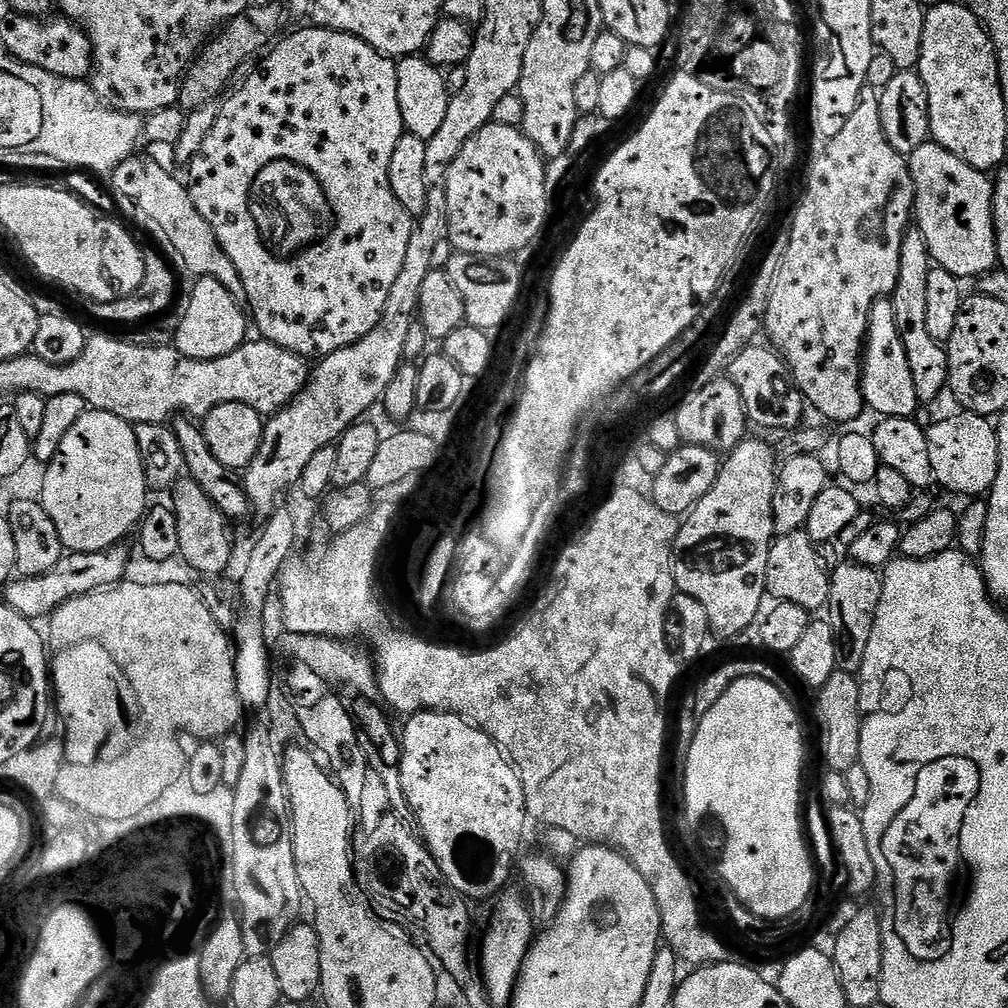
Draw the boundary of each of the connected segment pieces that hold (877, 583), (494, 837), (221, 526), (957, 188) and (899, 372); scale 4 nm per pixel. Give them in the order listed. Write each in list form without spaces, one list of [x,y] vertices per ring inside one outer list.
[[[845,562],[831,569],[826,616],[836,635],[836,667],[839,671],[859,673],[866,658],[866,646],[870,642],[883,586],[881,573],[875,568]]]
[[[414,712],[407,717],[408,725],[402,728],[402,751],[400,753],[400,773],[402,774],[402,790],[406,794],[406,802],[410,809],[411,815],[416,815],[415,827],[422,837],[424,844],[427,845],[436,864],[439,868],[439,875],[444,875],[448,882],[448,888],[453,888],[469,901],[484,900],[487,896],[495,897],[503,893],[504,888],[514,876],[514,865],[521,855],[520,843],[524,840],[524,827],[530,824],[526,798],[524,797],[524,787],[520,781],[520,773],[516,771],[511,760],[508,759],[505,751],[500,745],[492,741],[491,736],[487,736],[480,728],[476,727],[471,720],[457,716],[454,712]]]
[[[181,478],[176,487],[171,489],[171,496],[170,509],[177,518],[179,556],[186,558],[204,578],[222,575],[232,564],[233,525],[228,516],[214,506],[206,490],[202,490],[202,486],[191,478]]]
[[[940,144],[918,146],[907,157],[914,182],[914,224],[924,236],[933,261],[957,278],[979,278],[997,267],[996,223],[992,213],[992,186],[983,171],[950,154]]]
[[[891,299],[880,300],[872,307],[868,319],[868,338],[864,345],[860,389],[864,394],[864,403],[877,412],[877,417],[889,416],[915,417],[916,408],[921,407],[918,390],[914,390],[914,374],[910,374],[910,362],[906,362],[906,346],[898,334],[894,322],[894,306]]]

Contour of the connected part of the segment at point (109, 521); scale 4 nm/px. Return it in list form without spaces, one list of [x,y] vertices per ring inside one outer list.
[[[89,410],[74,422],[70,434],[62,438],[58,454],[43,469],[44,489],[38,493],[46,514],[58,530],[58,538],[68,552],[101,552],[117,547],[128,535],[137,531],[150,508],[148,479],[142,466],[142,454],[138,450],[136,429],[127,420],[109,412]]]

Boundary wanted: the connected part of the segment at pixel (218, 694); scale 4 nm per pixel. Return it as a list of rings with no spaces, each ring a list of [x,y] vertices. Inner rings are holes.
[[[121,582],[111,588],[101,588],[99,592],[84,594],[58,606],[58,610],[50,617],[52,625],[46,632],[46,644],[50,657],[50,684],[54,695],[55,711],[65,714],[82,712],[82,740],[86,750],[82,748],[73,752],[73,759],[68,766],[62,766],[58,778],[54,782],[55,795],[70,803],[76,811],[85,817],[92,816],[95,821],[100,819],[118,819],[133,817],[141,813],[141,808],[161,793],[173,791],[185,779],[188,767],[186,748],[180,745],[180,735],[193,736],[196,742],[216,742],[221,738],[235,733],[241,727],[240,716],[245,710],[238,698],[236,685],[236,661],[230,636],[224,633],[221,621],[212,609],[204,603],[195,587],[186,585],[142,586],[131,582]]]

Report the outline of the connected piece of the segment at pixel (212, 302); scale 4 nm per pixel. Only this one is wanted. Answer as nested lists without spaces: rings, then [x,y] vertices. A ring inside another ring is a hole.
[[[199,277],[195,281],[192,293],[188,296],[188,305],[184,308],[184,317],[180,325],[175,325],[175,348],[186,358],[195,360],[213,360],[222,358],[238,350],[249,339],[250,320],[242,307],[241,301],[235,300],[214,278]]]

